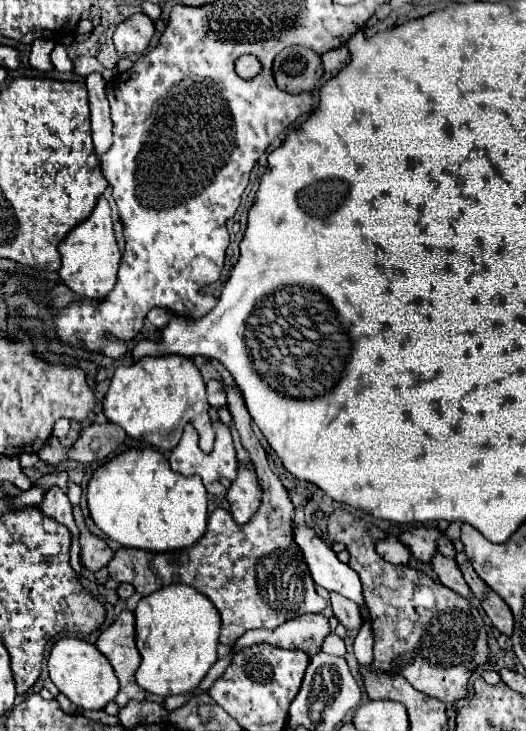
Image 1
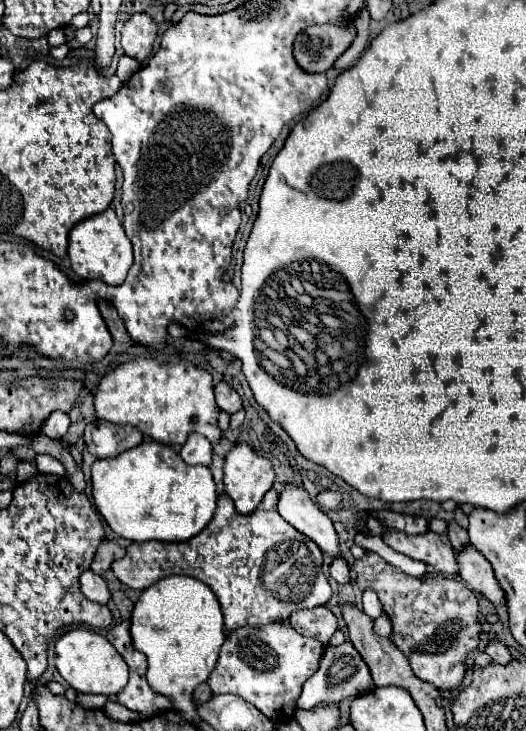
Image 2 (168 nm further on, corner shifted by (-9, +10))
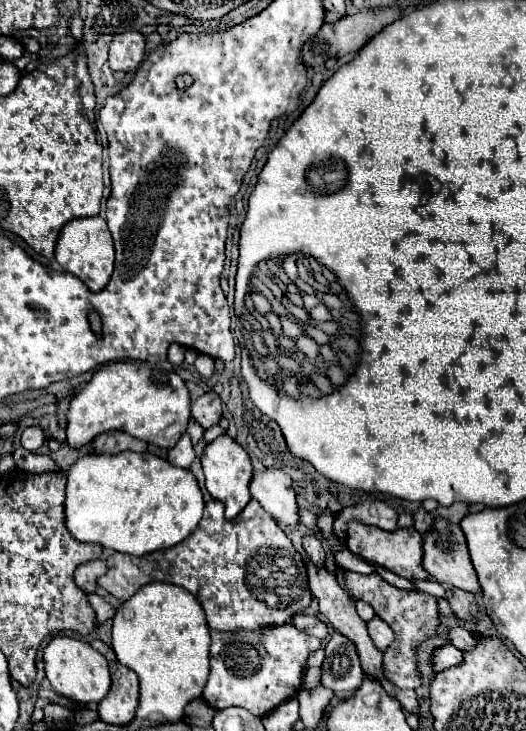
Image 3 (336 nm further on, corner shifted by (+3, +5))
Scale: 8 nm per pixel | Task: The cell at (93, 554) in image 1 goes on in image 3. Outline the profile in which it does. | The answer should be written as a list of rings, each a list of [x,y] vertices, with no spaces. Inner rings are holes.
[[[92,560],[92,562],[86,562],[82,566],[76,568],[76,584],[84,590],[84,592],[94,592],[96,588],[96,578],[100,578],[102,574],[106,574],[106,562],[104,560]]]

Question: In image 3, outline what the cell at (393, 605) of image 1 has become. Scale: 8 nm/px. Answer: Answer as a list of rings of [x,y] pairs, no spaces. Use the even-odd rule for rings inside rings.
[[[344,572],[346,590],[364,602],[368,602],[374,612],[394,630],[394,642],[384,650],[384,674],[390,682],[394,682],[398,688],[418,688],[422,684],[418,666],[416,666],[416,654],[420,644],[438,634],[440,618],[438,618],[438,598],[418,592],[418,590],[400,590],[392,584],[388,584],[380,574],[356,574],[356,572]]]

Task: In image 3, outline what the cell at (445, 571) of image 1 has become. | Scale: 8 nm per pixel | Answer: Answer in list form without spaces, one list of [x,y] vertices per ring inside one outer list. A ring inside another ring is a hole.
[[[350,522],[348,526],[348,540],[346,546],[360,558],[378,564],[382,568],[392,570],[394,574],[402,576],[402,578],[428,578],[428,572],[422,568],[422,556],[424,556],[424,548],[422,548],[422,534],[416,532],[414,528],[398,528],[394,532],[384,532],[380,528],[374,526],[364,526],[360,522]]]

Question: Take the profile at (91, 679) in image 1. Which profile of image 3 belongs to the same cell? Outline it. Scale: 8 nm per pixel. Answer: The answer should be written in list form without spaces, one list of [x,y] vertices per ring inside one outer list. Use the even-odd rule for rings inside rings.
[[[56,636],[50,640],[50,644],[44,650],[44,672],[58,694],[82,704],[100,702],[110,690],[108,660],[98,650],[94,650],[88,642],[70,636]]]

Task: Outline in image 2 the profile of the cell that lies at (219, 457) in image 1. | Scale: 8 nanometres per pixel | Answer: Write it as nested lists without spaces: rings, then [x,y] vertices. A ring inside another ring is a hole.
[[[192,433],[188,437],[188,441],[182,445],[180,457],[188,465],[210,465],[210,461],[212,461],[212,445],[204,435]]]

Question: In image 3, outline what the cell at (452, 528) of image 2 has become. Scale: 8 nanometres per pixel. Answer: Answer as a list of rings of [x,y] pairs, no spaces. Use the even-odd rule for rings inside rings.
[[[420,508],[416,514],[414,514],[414,528],[420,532],[420,534],[426,534],[430,532],[434,526],[434,516],[430,512],[426,512],[424,508]]]

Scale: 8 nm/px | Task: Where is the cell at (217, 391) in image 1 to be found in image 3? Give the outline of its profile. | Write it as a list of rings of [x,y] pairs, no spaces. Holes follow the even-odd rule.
[[[206,392],[202,394],[194,404],[192,404],[192,418],[202,426],[210,428],[216,426],[218,420],[222,418],[222,400],[216,392]]]

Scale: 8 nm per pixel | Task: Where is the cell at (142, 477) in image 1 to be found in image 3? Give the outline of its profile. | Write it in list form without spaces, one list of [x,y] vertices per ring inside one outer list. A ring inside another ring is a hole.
[[[120,452],[118,456],[86,454],[66,472],[66,526],[80,542],[94,542],[124,554],[142,556],[154,550],[172,548],[186,540],[198,526],[204,510],[204,498],[194,474],[176,468],[152,452]]]

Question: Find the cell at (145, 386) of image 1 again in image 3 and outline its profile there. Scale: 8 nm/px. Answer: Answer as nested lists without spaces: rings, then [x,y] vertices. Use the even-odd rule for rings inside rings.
[[[110,362],[98,368],[94,378],[70,402],[66,426],[68,444],[80,448],[90,444],[96,434],[122,430],[148,444],[172,448],[192,418],[190,406],[190,390],[176,372],[150,370],[142,362]],[[170,426],[176,426],[178,432],[164,436],[164,430]]]

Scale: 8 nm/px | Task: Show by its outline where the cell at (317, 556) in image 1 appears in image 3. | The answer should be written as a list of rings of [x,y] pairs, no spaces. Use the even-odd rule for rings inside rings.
[[[280,470],[254,472],[250,494],[262,504],[262,508],[280,524],[280,526],[300,526],[296,492],[288,474]]]

